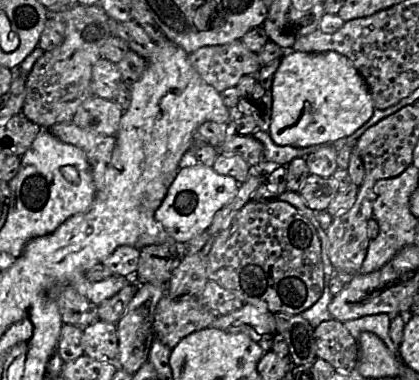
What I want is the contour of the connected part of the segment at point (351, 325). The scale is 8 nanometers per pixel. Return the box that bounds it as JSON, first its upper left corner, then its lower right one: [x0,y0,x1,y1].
[343,313,399,357]

